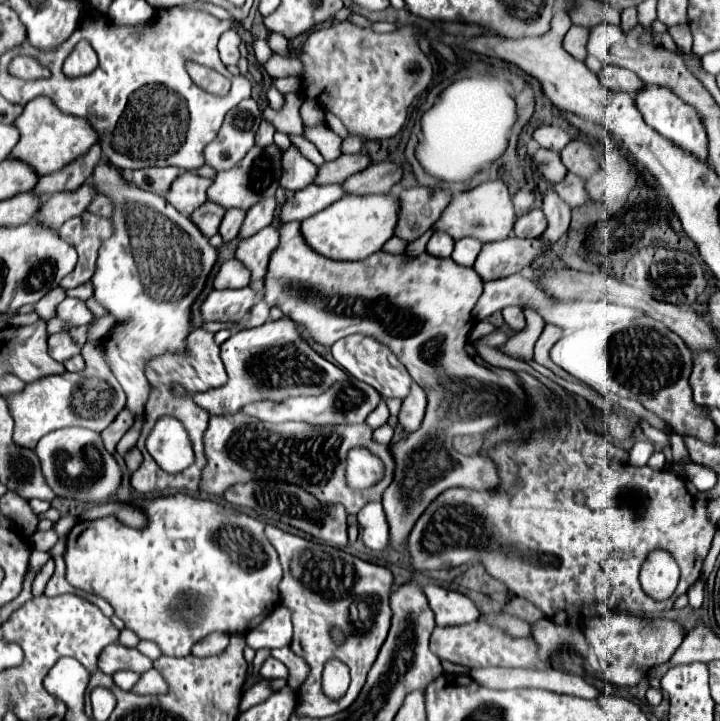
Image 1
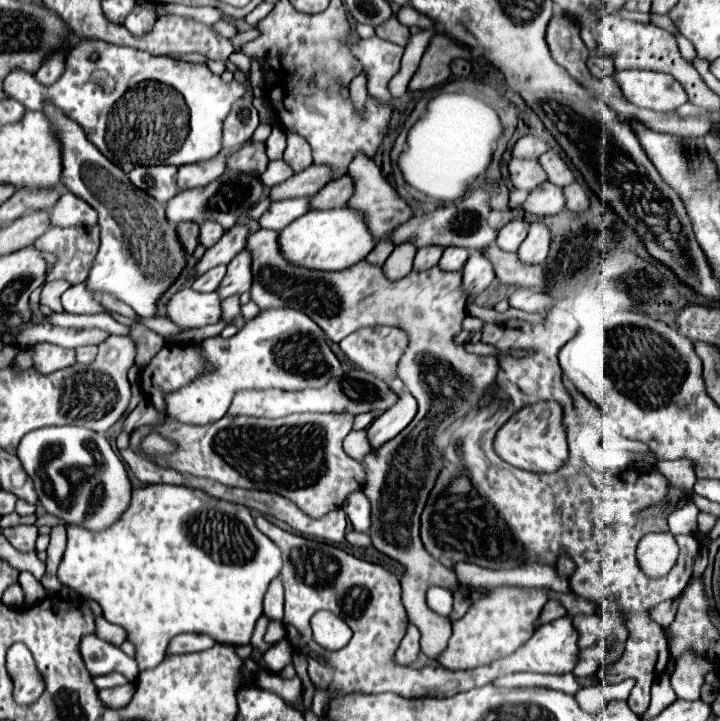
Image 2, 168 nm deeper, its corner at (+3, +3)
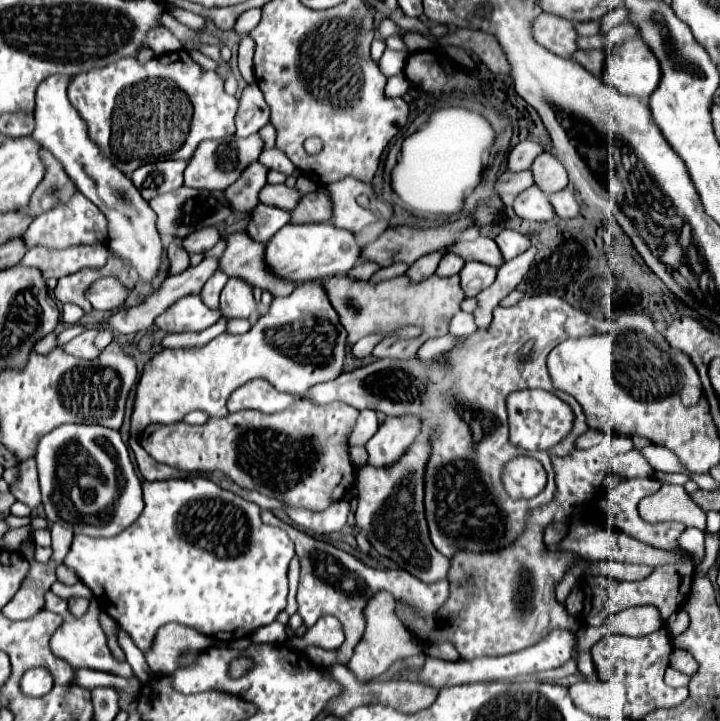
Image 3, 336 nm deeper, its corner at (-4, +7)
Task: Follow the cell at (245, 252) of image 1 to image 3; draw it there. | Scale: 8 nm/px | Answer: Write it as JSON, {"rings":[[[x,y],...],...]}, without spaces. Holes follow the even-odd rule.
{"rings":[[[230,278],[220,294],[220,312],[222,318],[250,318],[258,312],[258,304],[252,296],[252,286],[248,286],[244,280]]]}

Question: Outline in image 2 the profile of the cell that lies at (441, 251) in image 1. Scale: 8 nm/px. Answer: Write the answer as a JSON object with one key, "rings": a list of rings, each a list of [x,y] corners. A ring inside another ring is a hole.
{"rings":[[[425,246],[421,250],[417,250],[417,256],[415,256],[415,270],[427,270],[435,264],[439,264],[441,260],[441,254],[443,254],[443,248],[441,246]]]}

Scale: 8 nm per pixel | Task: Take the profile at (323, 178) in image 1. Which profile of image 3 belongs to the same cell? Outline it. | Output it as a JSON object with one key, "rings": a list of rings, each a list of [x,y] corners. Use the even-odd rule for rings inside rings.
{"rings":[[[284,184],[276,186],[264,186],[260,190],[260,204],[268,204],[274,208],[284,208],[286,212],[294,210],[300,200],[300,194],[296,188],[288,188]]]}

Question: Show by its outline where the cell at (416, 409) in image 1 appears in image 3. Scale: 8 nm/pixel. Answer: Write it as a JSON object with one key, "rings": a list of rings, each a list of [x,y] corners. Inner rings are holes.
{"rings":[[[414,416],[386,418],[386,422],[366,444],[368,464],[374,468],[392,466],[396,460],[400,460],[400,456],[404,456],[418,434],[420,420],[416,420]]]}

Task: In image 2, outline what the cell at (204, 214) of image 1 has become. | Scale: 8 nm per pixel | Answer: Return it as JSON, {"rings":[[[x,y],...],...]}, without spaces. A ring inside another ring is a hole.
{"rings":[[[179,224],[177,226],[177,232],[179,232],[179,238],[181,238],[181,244],[185,248],[185,252],[191,256],[199,244],[197,236],[199,236],[199,224]]]}

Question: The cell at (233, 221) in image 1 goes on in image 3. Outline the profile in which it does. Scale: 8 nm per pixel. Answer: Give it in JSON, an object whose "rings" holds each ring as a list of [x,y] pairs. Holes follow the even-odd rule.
{"rings":[[[202,228],[202,230],[196,230],[190,236],[186,236],[182,240],[182,244],[184,244],[184,248],[188,248],[188,254],[194,254],[194,252],[210,250],[218,240],[220,240],[220,234],[214,228]]]}

